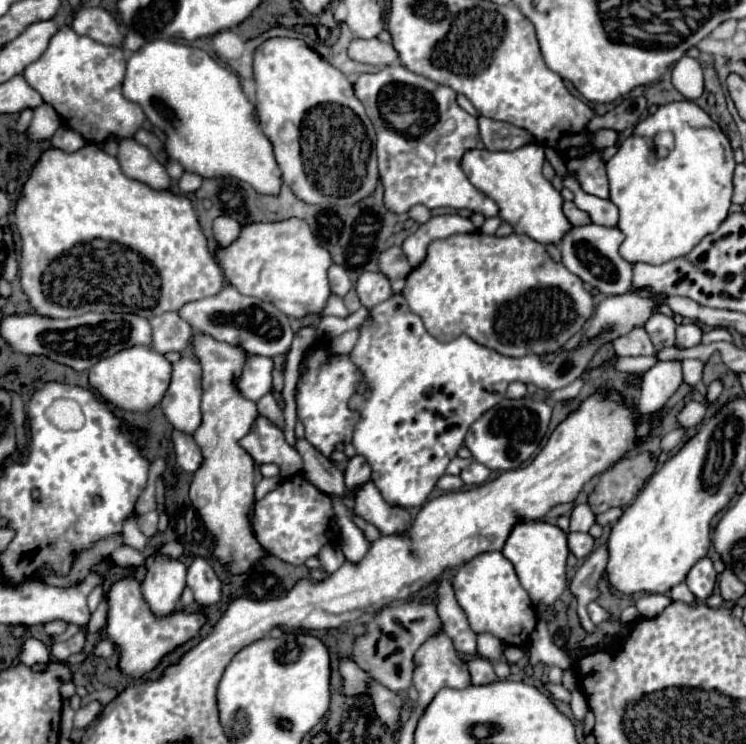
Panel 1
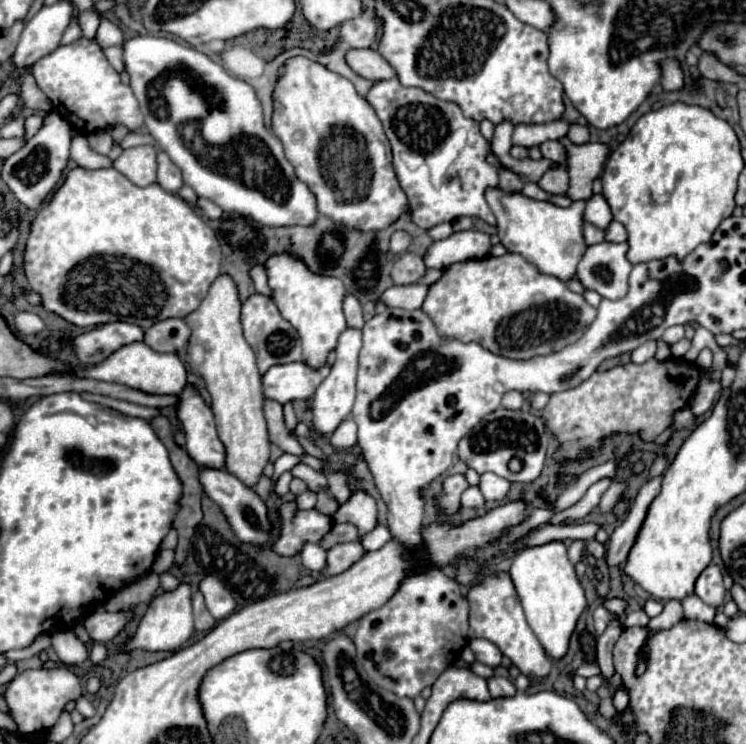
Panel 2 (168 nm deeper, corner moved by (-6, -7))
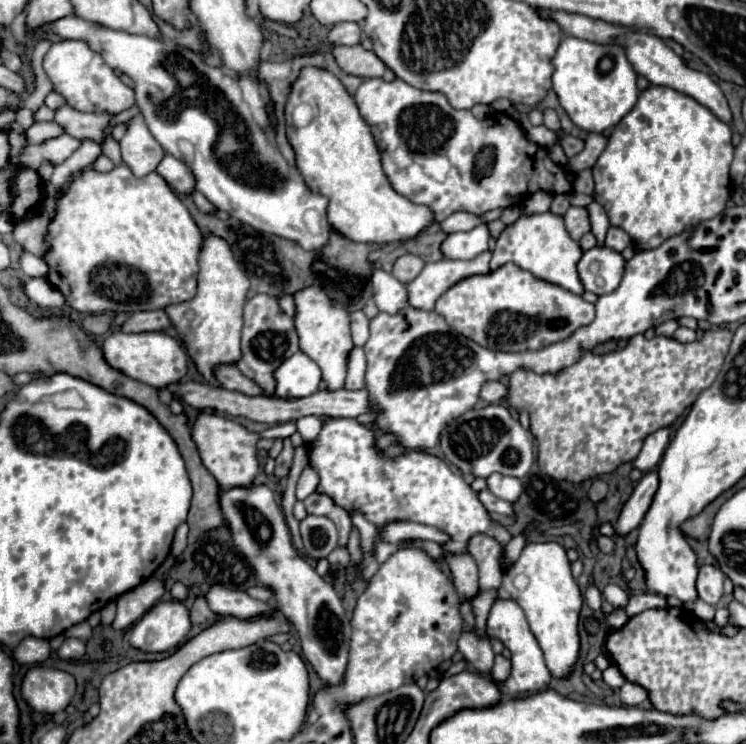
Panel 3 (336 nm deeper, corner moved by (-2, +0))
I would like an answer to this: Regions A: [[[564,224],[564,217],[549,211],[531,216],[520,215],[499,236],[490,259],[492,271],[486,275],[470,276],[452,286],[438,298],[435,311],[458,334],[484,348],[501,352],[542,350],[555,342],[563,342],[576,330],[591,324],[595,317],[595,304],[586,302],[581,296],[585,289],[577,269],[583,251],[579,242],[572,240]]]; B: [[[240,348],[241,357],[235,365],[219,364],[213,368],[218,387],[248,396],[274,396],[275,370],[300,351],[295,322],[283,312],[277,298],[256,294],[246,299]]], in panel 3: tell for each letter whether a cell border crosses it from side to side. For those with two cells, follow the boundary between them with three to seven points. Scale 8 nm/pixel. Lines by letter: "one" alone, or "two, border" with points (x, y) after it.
A: two, border (492, 270), (504, 263), (515, 263), (535, 277), (580, 296)
B: two, border (234, 365), (250, 379), (263, 394)

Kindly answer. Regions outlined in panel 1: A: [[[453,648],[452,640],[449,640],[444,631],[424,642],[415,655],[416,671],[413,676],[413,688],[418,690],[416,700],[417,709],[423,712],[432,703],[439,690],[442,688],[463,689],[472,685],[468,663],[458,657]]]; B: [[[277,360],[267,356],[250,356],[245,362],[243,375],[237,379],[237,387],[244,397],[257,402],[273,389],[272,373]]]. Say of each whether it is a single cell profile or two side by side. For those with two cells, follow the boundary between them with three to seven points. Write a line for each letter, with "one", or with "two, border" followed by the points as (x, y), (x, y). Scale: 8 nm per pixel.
A: one
B: one

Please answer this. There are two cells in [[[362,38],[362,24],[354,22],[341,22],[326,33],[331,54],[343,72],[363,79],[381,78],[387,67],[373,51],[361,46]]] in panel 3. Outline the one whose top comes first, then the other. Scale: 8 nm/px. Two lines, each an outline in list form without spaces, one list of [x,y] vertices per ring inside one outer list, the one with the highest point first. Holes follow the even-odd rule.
[[[341,22],[328,28],[326,42],[333,45],[357,46],[362,41],[362,24],[354,22]]]
[[[333,45],[330,48],[338,67],[346,74],[363,79],[381,78],[387,70],[384,62],[373,51],[357,46]]]

